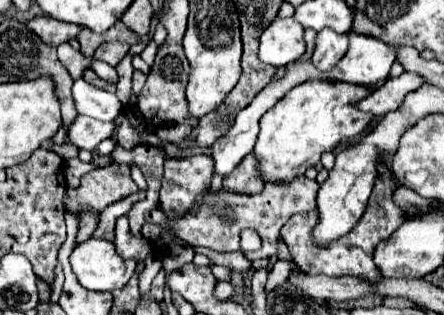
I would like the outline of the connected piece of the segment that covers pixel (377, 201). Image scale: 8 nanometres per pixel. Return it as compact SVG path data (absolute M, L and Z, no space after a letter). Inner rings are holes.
M384 164L378 166L378 180L374 184L374 190L372 190L372 196L370 196L370 202L368 202L368 208L366 208L364 216L360 218L360 222L354 226L354 230L350 234L346 234L344 238L332 242L328 248L316 248L312 238L310 238L310 232L312 232L312 228L318 220L316 210L292 216L286 222L286 226L282 228L282 240L290 248L292 258L300 266L300 270L306 272L306 274L326 274L326 276L352 274L352 276L360 276L364 280L380 278L380 272L372 262L372 252L374 252L378 242L386 240L404 222L402 210L398 206L394 206L394 202L392 202L394 188L396 188L396 182L392 180L390 170Z

